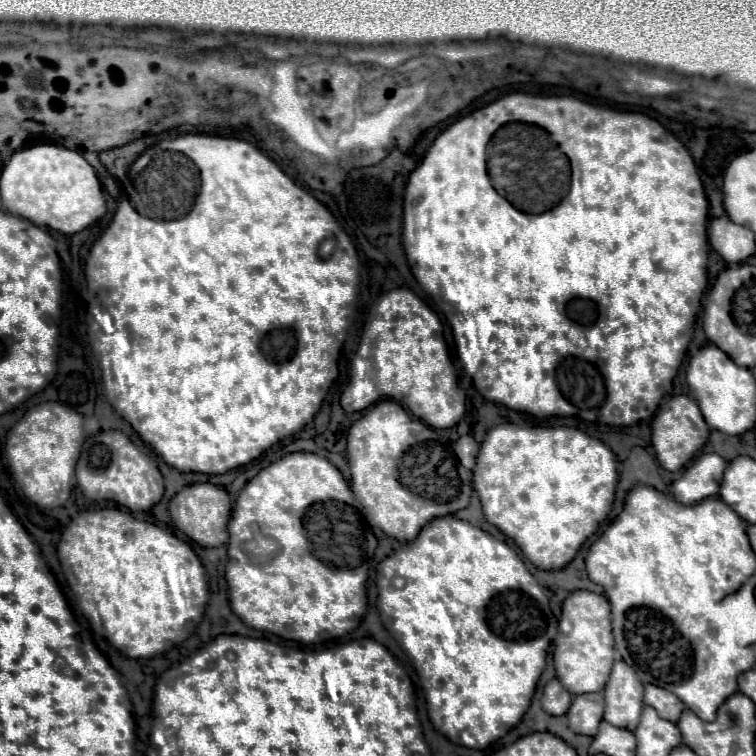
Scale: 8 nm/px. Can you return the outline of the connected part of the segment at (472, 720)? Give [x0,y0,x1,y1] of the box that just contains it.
[378,515,558,749]

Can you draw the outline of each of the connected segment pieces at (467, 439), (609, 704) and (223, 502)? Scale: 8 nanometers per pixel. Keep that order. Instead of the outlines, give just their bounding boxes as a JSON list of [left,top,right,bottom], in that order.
[[454,435,478,469],[604,661,646,731],[168,483,232,547]]

